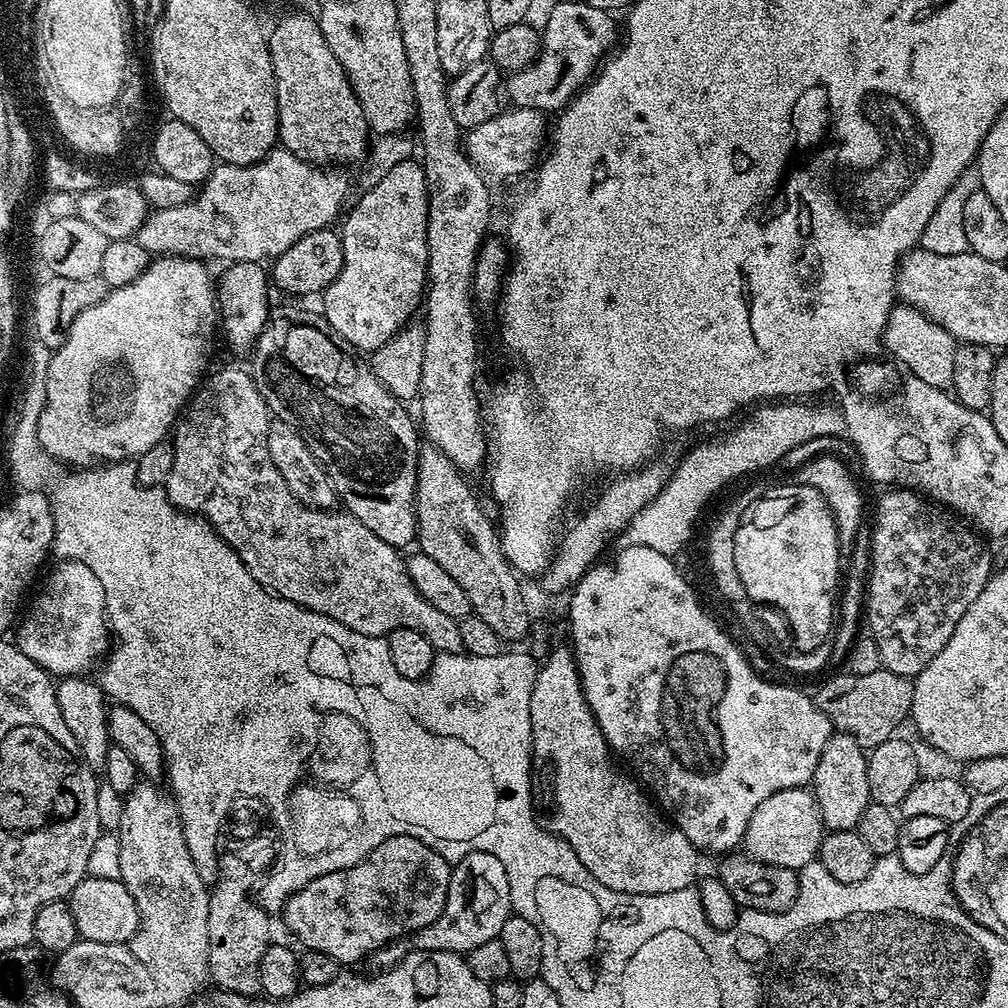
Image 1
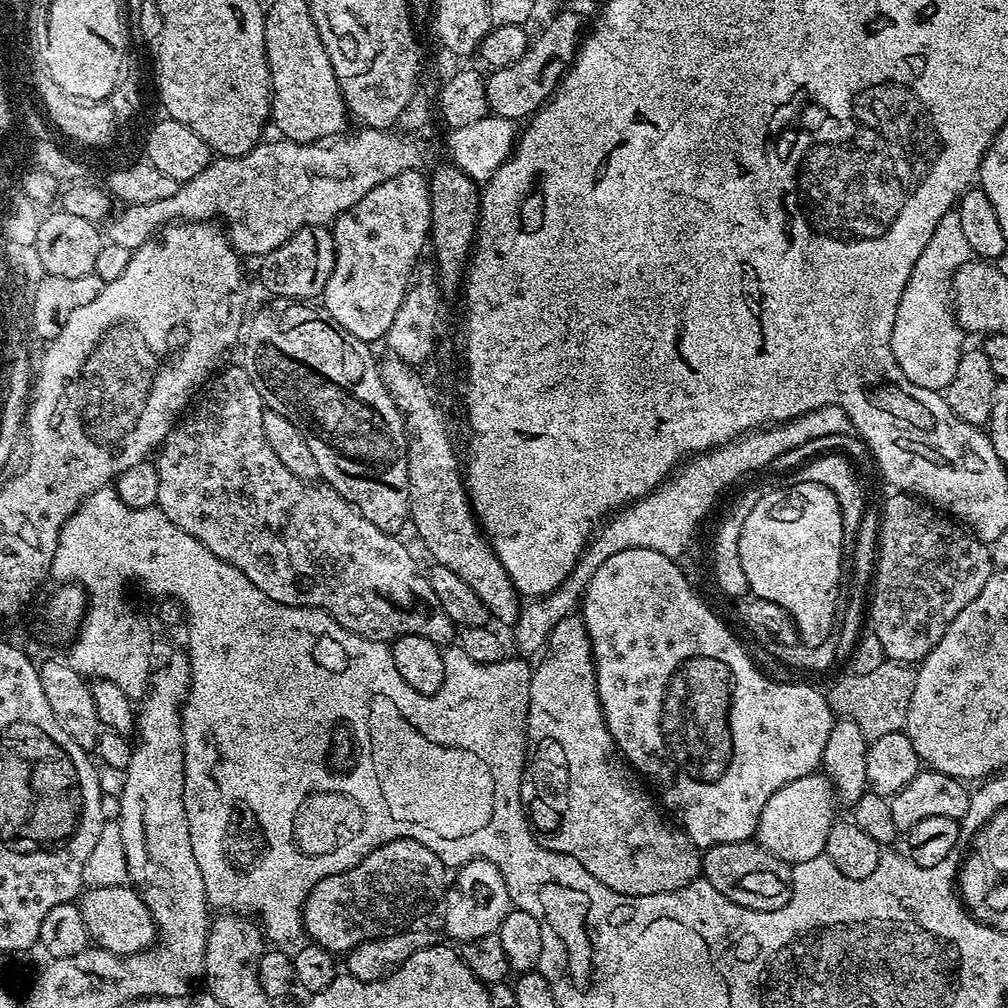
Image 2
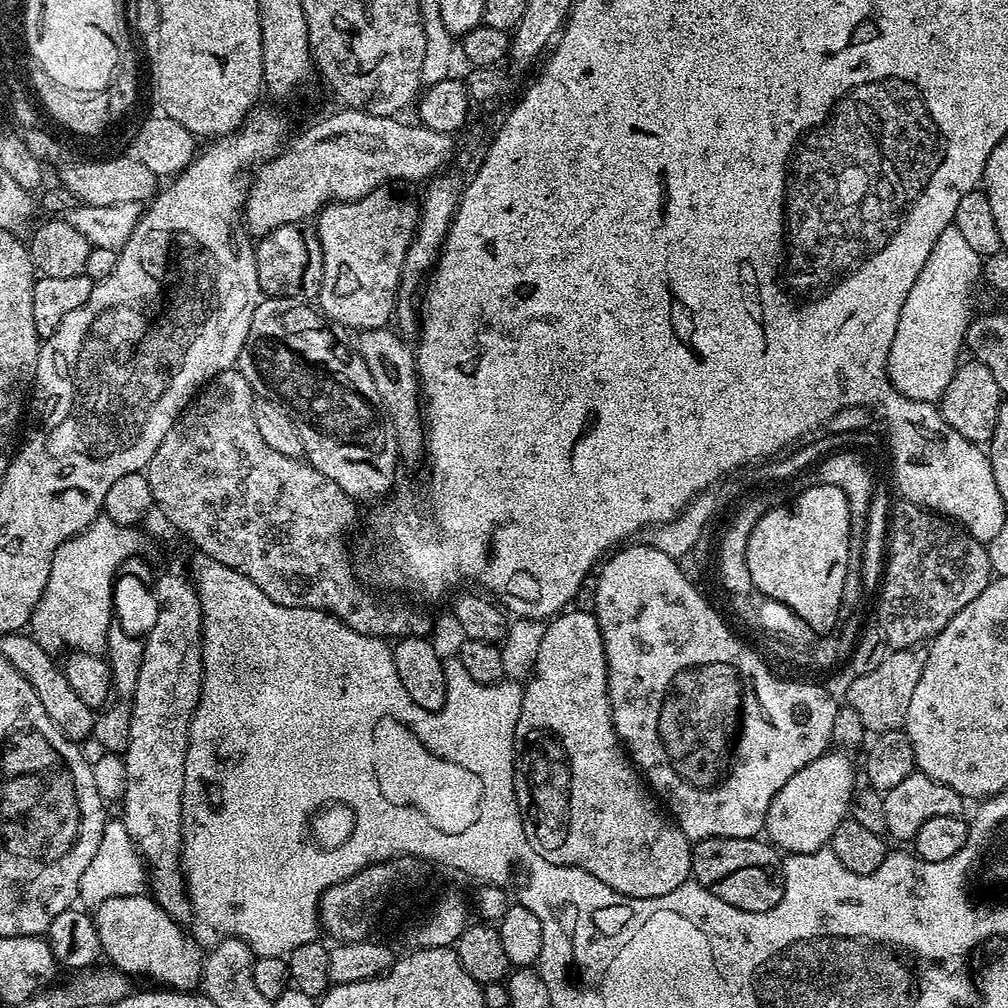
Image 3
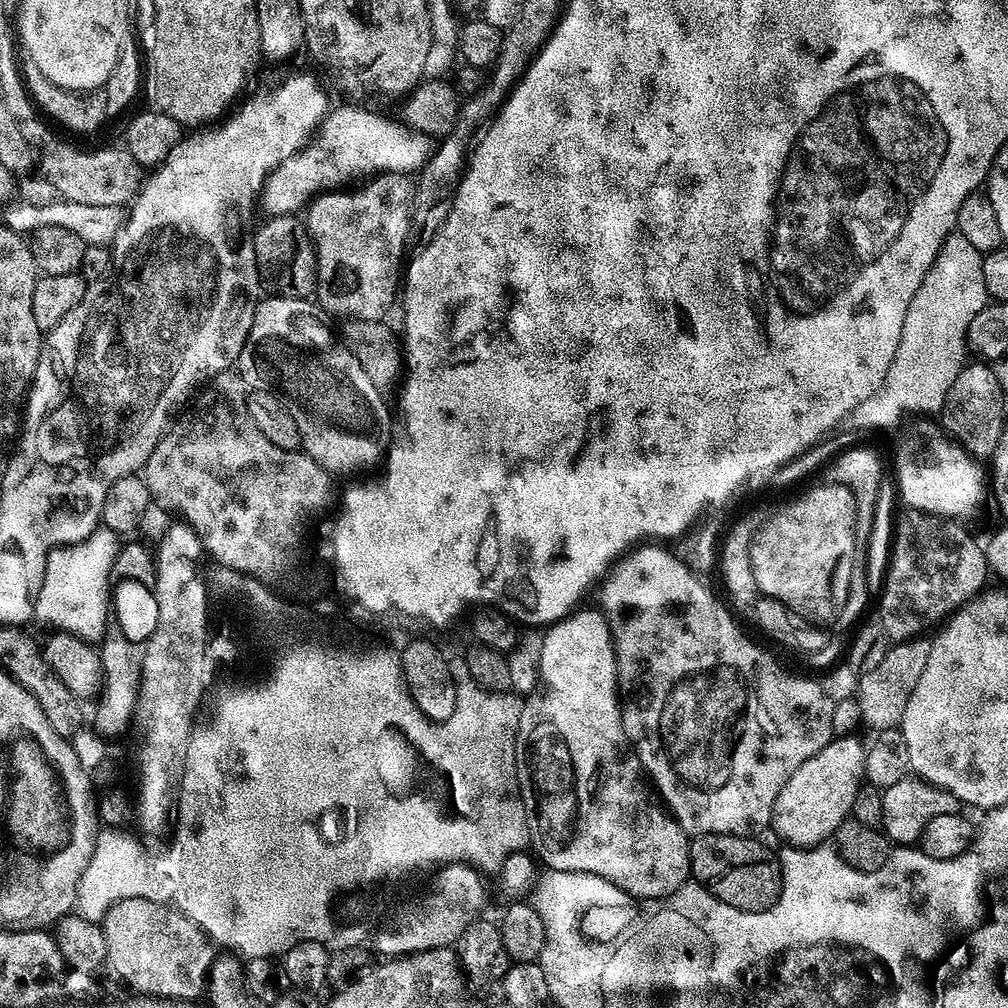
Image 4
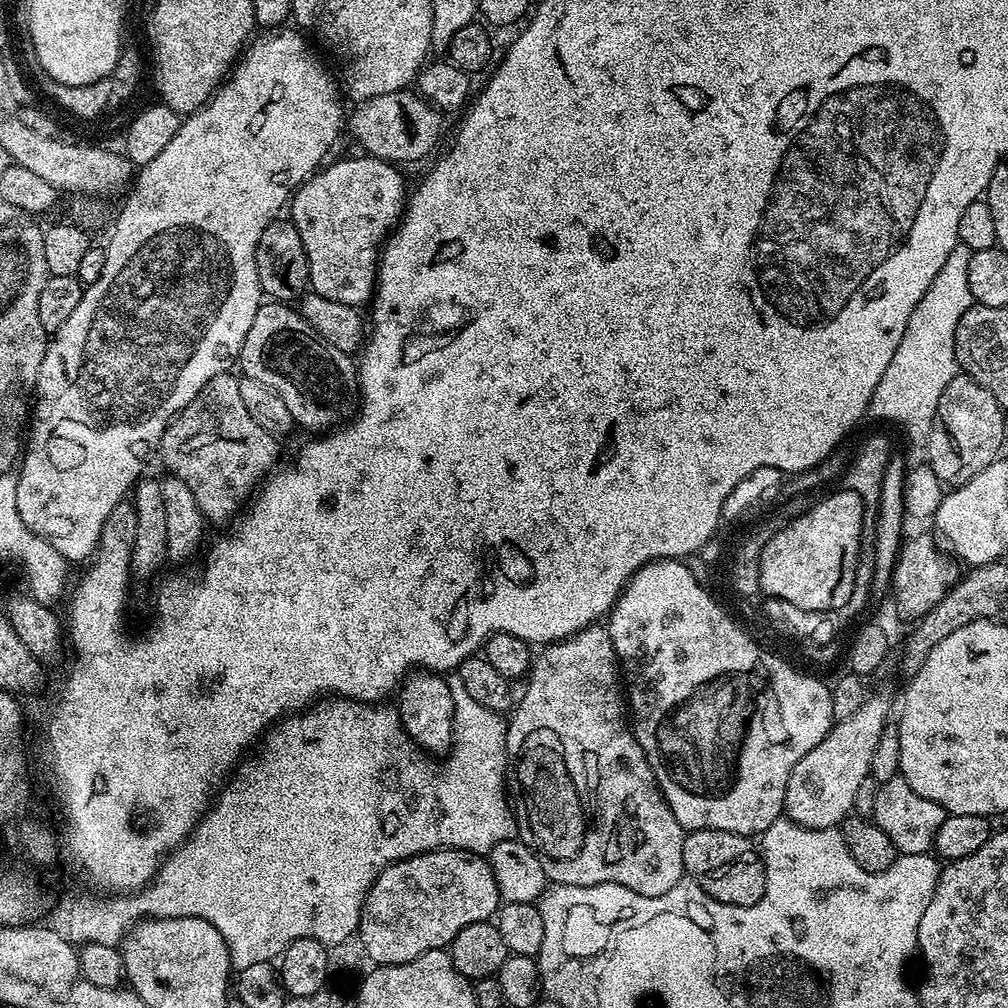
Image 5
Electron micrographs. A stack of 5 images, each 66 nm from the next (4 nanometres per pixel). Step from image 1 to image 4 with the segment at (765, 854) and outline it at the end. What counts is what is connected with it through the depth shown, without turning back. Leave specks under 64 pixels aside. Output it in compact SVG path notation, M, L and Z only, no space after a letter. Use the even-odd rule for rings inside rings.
M840 734L832 739L814 758L806 758L790 782L782 786L782 794L774 802L771 827L776 828L784 841L797 847L820 846L831 841L838 826L849 819L854 806L854 794L858 794L864 780L866 744L856 734Z

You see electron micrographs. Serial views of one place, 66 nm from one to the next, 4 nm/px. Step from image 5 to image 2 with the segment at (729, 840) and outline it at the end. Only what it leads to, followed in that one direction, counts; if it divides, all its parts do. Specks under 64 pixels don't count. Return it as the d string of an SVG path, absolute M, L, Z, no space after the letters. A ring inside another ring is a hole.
M739 840L703 849L702 876L710 882L712 891L755 912L782 910L792 897L791 867L777 856L770 855L756 842Z

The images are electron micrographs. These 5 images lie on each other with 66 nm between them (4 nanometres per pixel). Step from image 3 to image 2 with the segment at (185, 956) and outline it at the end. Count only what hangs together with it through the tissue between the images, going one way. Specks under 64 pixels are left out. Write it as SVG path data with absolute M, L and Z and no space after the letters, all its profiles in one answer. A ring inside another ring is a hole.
M119 884L118 886L102 886L101 888L88 888L79 897L82 922L86 922L88 939L97 948L104 948L119 956L129 956L135 952L143 952L152 947L157 939L156 923L152 920L146 902L131 886Z

